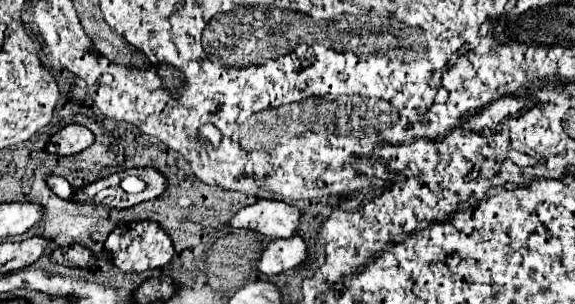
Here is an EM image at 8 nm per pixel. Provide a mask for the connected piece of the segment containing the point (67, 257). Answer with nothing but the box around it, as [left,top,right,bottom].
[50,245,94,267]

